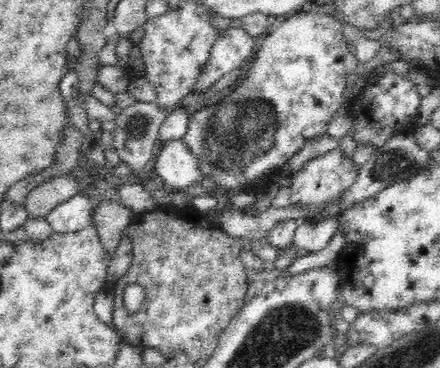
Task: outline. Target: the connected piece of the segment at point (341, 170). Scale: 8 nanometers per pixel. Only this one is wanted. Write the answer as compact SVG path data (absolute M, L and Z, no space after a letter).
M336 147L319 157L314 157L305 163L299 171L290 174L290 184L280 186L271 206L286 208L290 204L307 204L307 208L324 208L324 204L332 204L344 190L348 190L356 176L359 168L352 162L353 157L347 156L340 147Z

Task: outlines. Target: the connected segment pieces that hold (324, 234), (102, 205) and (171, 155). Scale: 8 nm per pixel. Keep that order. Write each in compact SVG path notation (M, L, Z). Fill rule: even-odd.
M336 216L298 224L294 246L306 254L326 248L338 233Z
M118 199L103 200L95 205L92 224L98 230L103 248L112 258L120 249L130 221L130 209Z
M182 139L164 141L156 158L154 170L164 184L180 191L196 185L200 181L199 159L190 151Z

